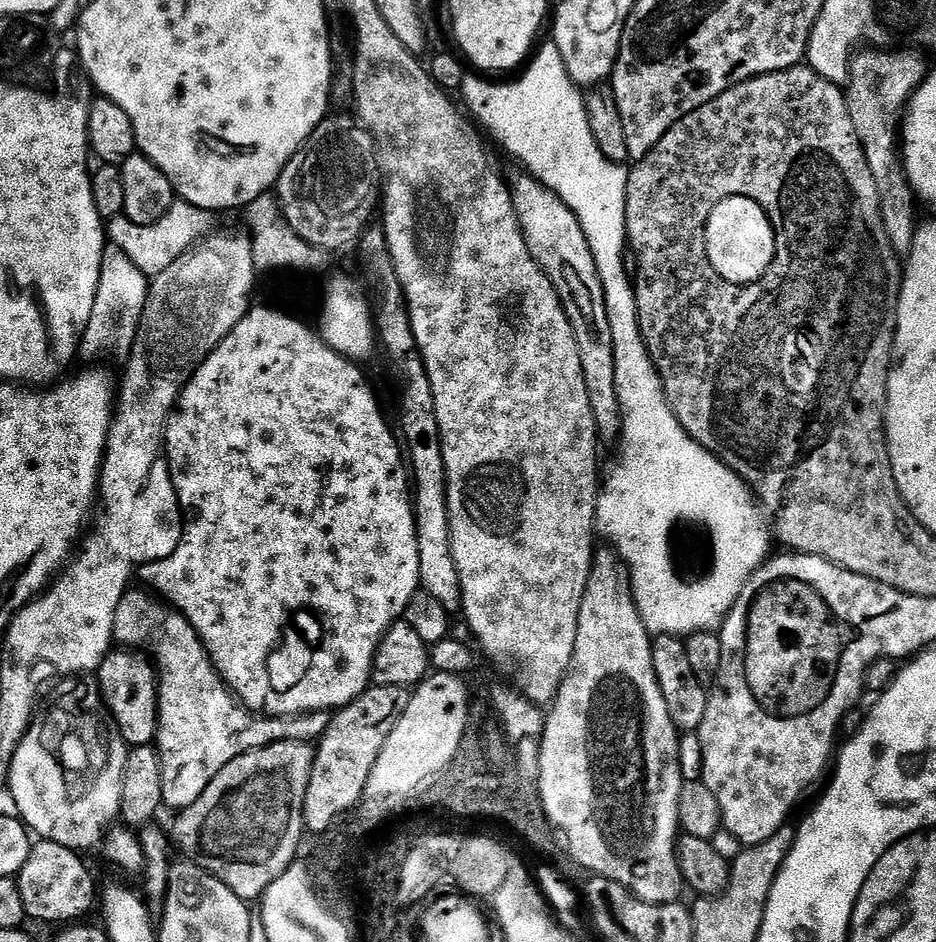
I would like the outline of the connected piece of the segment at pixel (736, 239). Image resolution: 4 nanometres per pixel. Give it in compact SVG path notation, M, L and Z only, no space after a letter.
M730 200L728 204L722 204L710 220L710 232L708 232L710 256L714 266L728 280L744 282L745 278L753 278L754 274L759 273L762 260L760 264L759 254L752 252L751 240L760 240L761 250L768 254L777 247L775 238L777 239L774 235L774 221L768 217L766 209L757 204L750 204L746 200Z

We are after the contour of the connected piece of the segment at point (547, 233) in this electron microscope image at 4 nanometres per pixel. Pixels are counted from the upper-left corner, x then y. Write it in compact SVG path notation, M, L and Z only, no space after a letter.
M521 174L514 177L512 182L510 181L510 193L524 245L534 263L544 272L545 278L552 283L572 327L574 342L582 358L582 374L586 378L586 390L590 394L590 406L599 435L613 437L618 430L614 340L610 334L608 303L604 297L606 284L586 242L586 234L574 213L533 176Z

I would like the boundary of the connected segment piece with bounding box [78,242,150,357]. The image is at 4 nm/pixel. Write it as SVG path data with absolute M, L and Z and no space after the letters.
M112 242L105 247L94 310L90 310L90 322L78 344L81 357L94 356L107 348L131 349L142 318L142 310L146 306L149 283L149 277L142 270L138 270L134 262L130 262L130 258L119 246Z

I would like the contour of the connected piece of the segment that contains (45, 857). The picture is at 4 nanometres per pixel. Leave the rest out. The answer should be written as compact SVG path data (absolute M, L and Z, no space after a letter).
M37 839L28 851L26 862L18 873L18 885L24 911L36 920L68 920L75 912L88 908L92 896L92 876L71 848L53 840Z

